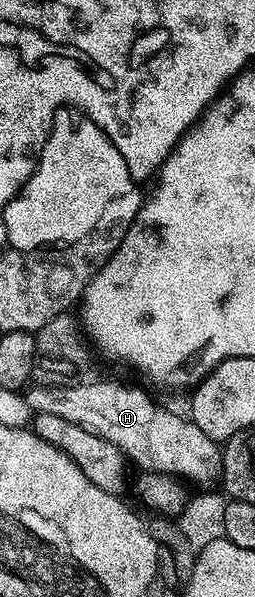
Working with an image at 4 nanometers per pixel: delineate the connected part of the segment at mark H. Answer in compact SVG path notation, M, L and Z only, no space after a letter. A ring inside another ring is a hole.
M98 380L95 384L82 384L83 382L75 382L72 384L34 384L33 386L27 387L24 392L24 399L26 405L30 407L31 413L34 414L56 414L60 418L65 418L67 422L76 422L84 430L88 430L92 434L96 434L100 438L104 438L108 442L112 442L112 446L116 446L122 452L123 457L127 461L130 460L134 464L139 464L142 467L143 473L148 472L165 472L168 476L177 476L183 478L185 481L191 482L190 480L210 480L219 475L222 471L222 448L220 447L219 441L208 438L208 434L204 434L204 430L200 430L200 426L196 426L194 421L187 418L185 415L176 416L172 412L168 412L166 409L161 408L148 393L142 388L133 388L130 384L116 384L110 380Z

